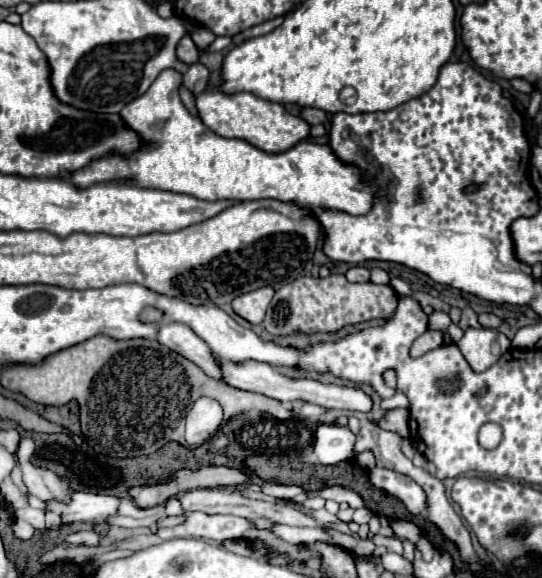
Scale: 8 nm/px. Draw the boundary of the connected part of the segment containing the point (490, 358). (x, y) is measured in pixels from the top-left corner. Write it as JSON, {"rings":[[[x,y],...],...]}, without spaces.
{"rings":[[[468,328],[464,338],[458,342],[458,348],[474,372],[484,372],[502,358],[510,348],[510,340],[498,330]]]}

